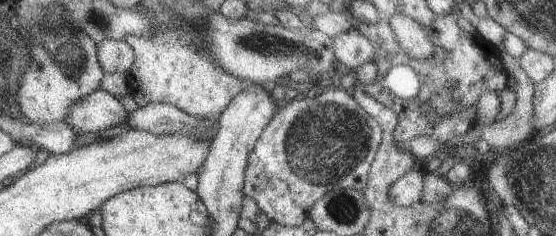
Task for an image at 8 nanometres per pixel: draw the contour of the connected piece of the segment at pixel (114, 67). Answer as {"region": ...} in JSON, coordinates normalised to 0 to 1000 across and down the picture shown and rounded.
{"region":[[[185,165],[173,199],[174,254],[189,305],[225,314],[241,258],[239,208],[223,165]]]}

